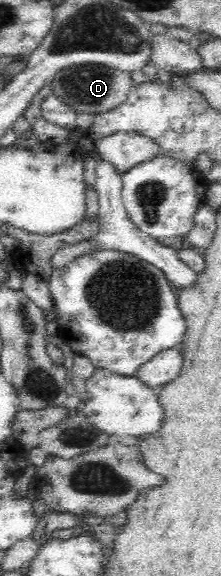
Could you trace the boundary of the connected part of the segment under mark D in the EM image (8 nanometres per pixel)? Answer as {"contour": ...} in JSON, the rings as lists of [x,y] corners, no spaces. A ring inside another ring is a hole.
{"contour":[[[102,64],[72,65],[58,71],[51,80],[53,93],[77,113],[92,115],[108,112],[126,102],[130,89],[135,85],[132,73]]]}

